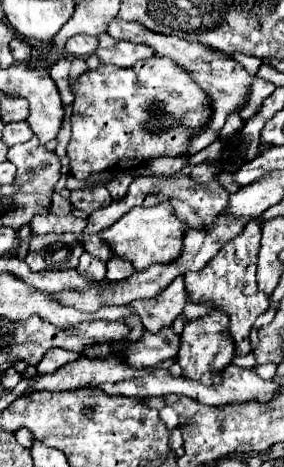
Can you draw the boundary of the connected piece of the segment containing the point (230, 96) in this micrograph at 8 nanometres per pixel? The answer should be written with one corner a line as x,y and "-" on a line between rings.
113,20
107,28
107,34
113,36
115,40
127,40
127,42
135,42
135,44
145,44
145,46
151,46
157,56
167,56
171,58
173,62
179,62
179,66
187,68
187,72
191,74
191,78
195,78
195,82
209,94
209,98
213,100
213,116
211,116
211,124
205,132
197,134
195,138
191,138
191,146
187,148
187,154
183,156
193,156
197,152
201,152
203,148
207,148
213,140
217,140
219,136
219,130
223,128
223,122
225,118
235,112
249,96
251,92
251,80
253,76
235,60
231,60
229,56
225,56
223,52
217,52
213,50
211,46
205,46
201,42
185,42
181,38
175,38
175,36
165,36
165,34
157,34
157,32
151,32
147,30
145,26
139,26
139,22
125,22
125,20

